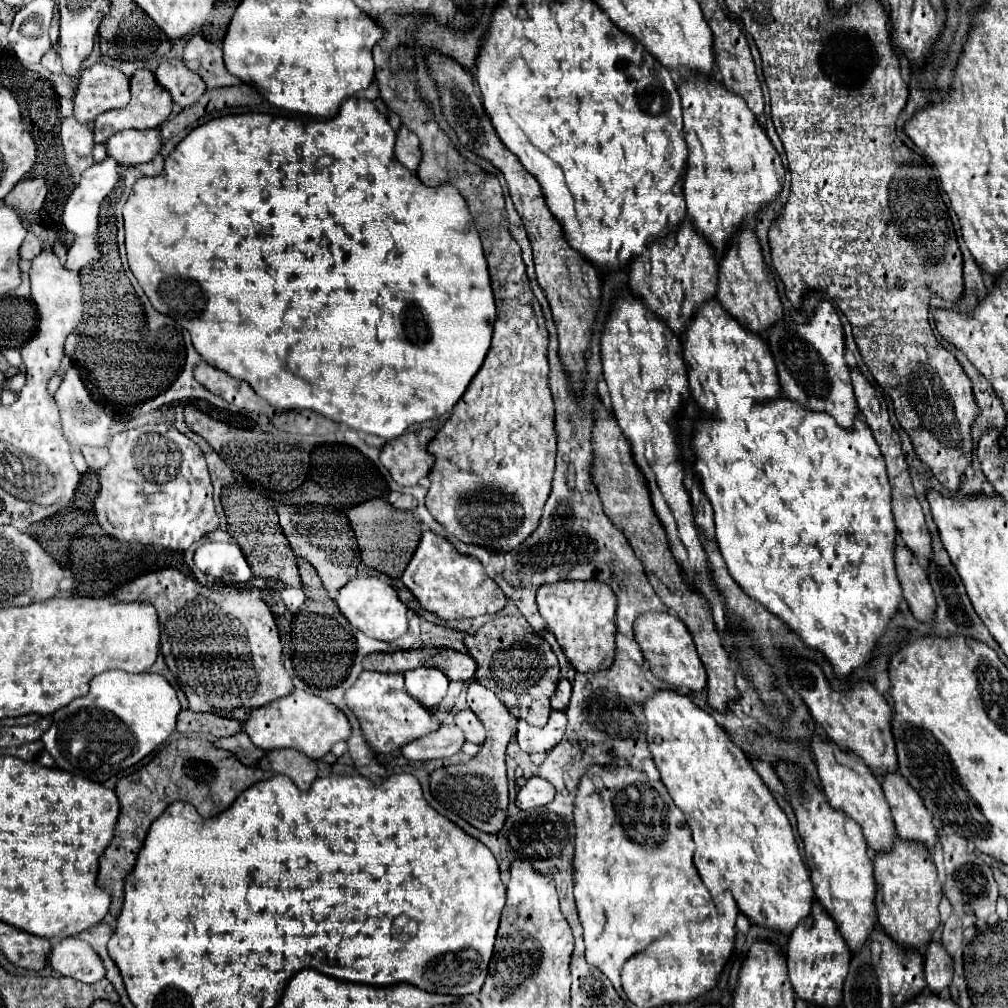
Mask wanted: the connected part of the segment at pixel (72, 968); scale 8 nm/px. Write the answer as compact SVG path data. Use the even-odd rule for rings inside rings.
M77 937L57 941L47 955L47 965L61 975L83 983L97 983L105 977L105 967L99 955L89 943Z

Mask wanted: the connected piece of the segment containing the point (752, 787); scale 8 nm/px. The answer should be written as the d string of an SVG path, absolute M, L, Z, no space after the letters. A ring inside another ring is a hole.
M659 691L645 701L645 717L649 723L649 749L675 805L685 813L695 839L695 867L713 897L731 891L739 911L765 929L791 935L793 929L811 915L815 893L809 869L805 867L791 823L767 785L753 769L747 755L729 739L717 721L697 707L687 695L675 691Z

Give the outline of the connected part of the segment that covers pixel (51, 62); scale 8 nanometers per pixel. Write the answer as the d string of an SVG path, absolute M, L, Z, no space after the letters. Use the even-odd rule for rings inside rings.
M51 49L51 51L47 51L45 53L41 63L47 67L47 69L51 69L52 73L60 73L62 72L62 63L61 59L59 59L59 55Z

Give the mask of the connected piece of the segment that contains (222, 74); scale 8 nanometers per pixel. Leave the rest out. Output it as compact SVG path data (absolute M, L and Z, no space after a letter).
M193 37L187 43L185 53L183 53L183 61L191 71L195 71L203 77L207 89L231 87L231 85L241 83L241 79L237 79L235 75L231 75L225 69L221 45L215 45L211 41L201 39L201 37Z

